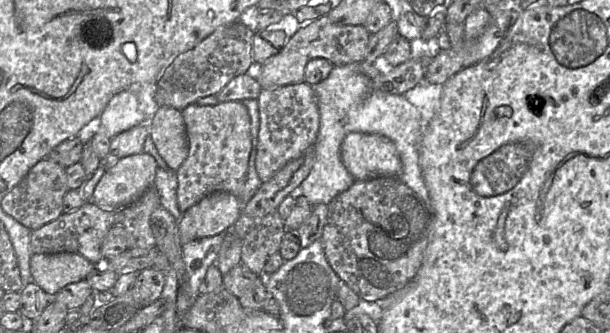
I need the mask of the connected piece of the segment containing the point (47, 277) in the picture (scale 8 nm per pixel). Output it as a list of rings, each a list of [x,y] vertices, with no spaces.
[[[60,252],[53,254],[33,254],[30,259],[30,271],[36,282],[44,291],[50,295],[56,294],[67,284],[85,279],[94,269],[95,264],[78,253]]]

